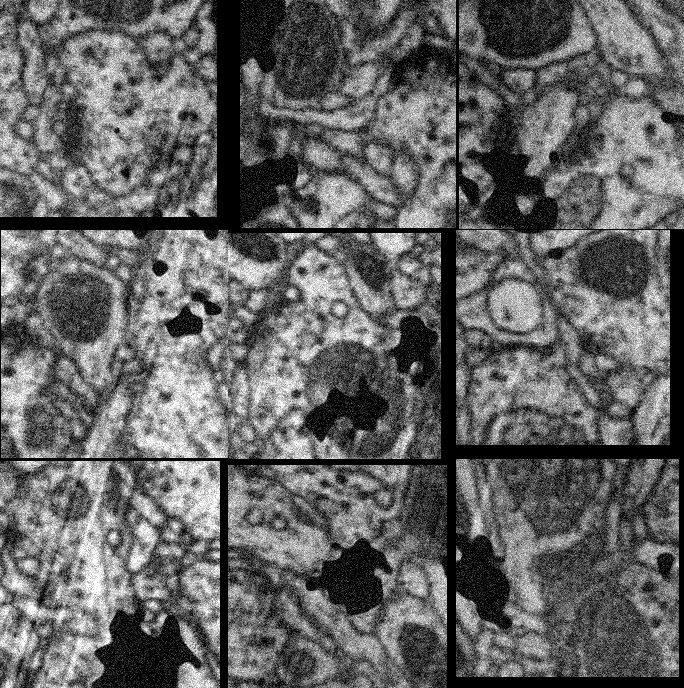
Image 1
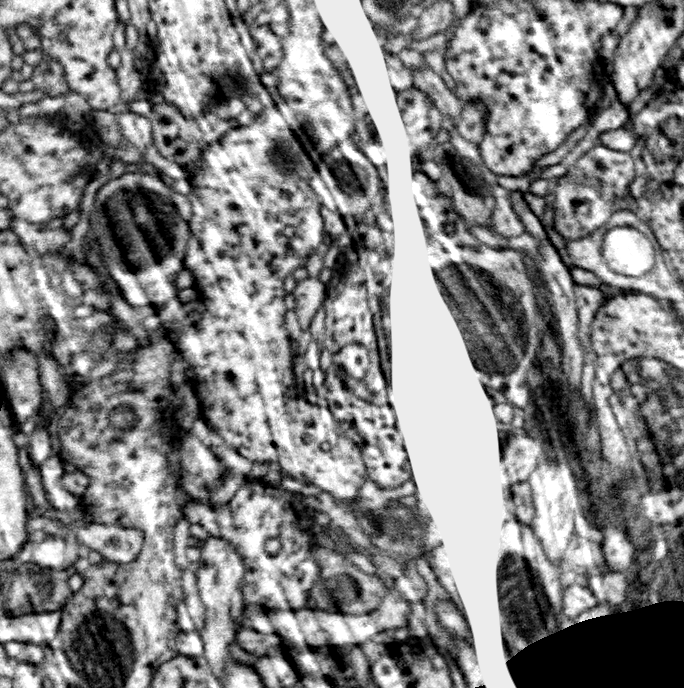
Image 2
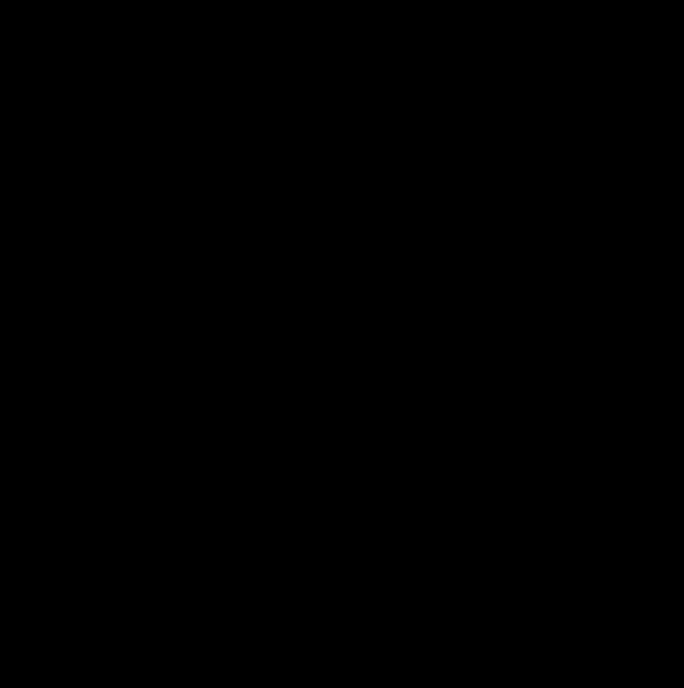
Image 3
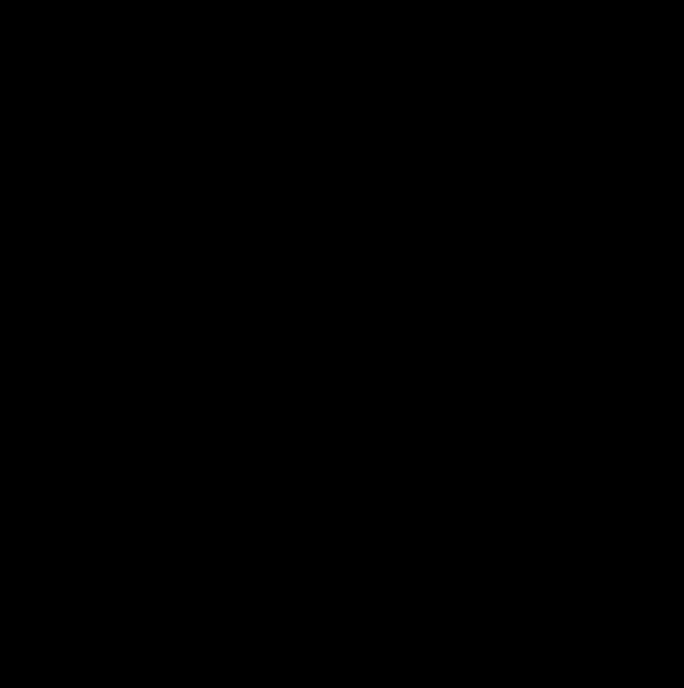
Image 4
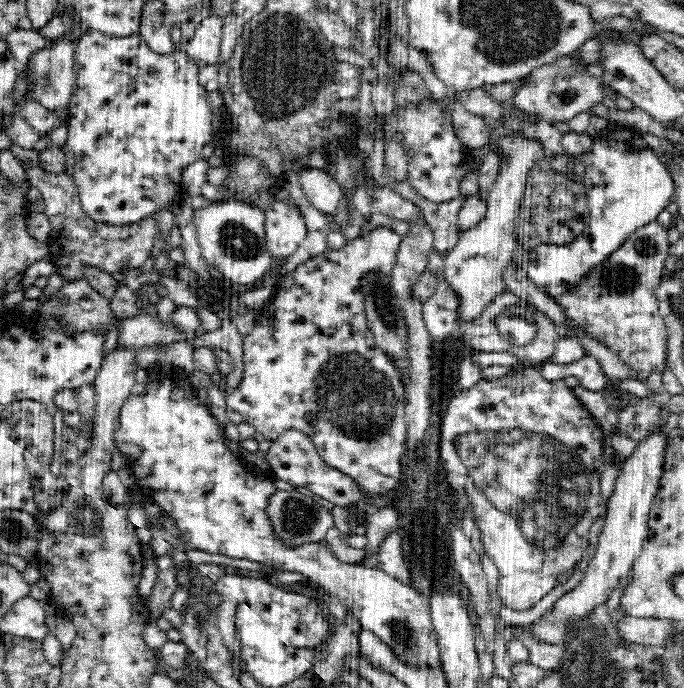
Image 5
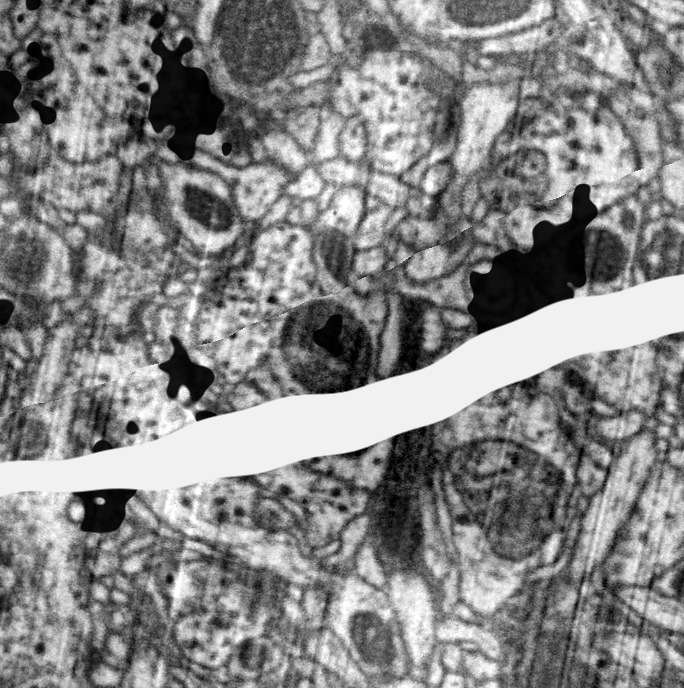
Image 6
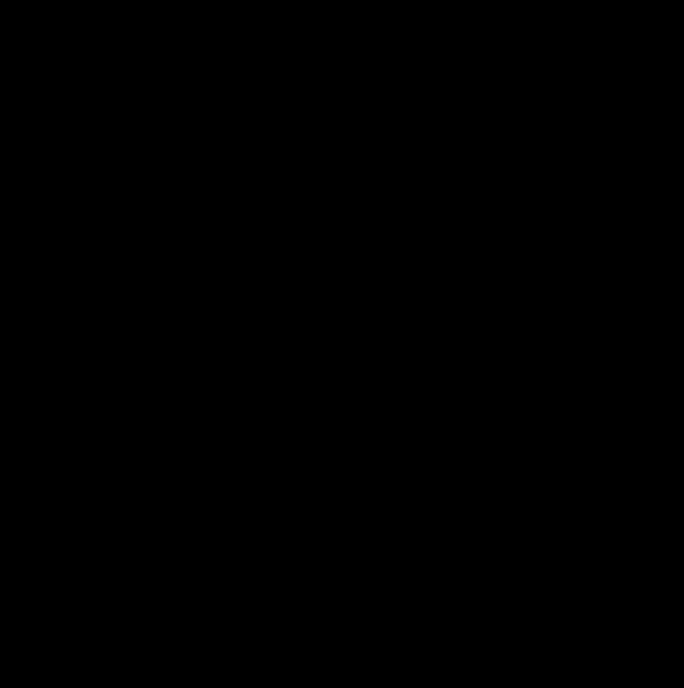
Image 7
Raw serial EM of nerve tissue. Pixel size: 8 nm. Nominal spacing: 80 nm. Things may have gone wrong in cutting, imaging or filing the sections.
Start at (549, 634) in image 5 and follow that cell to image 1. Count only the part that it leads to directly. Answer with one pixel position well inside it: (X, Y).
(662, 405)

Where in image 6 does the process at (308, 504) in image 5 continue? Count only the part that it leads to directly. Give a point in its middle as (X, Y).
(270, 513)

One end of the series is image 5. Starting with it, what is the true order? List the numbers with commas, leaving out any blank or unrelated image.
5, 6, 1, 2

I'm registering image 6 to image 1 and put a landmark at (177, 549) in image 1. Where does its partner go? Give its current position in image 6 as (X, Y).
(140, 534)

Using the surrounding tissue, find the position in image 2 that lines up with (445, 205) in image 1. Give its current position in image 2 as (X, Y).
(525, 135)

